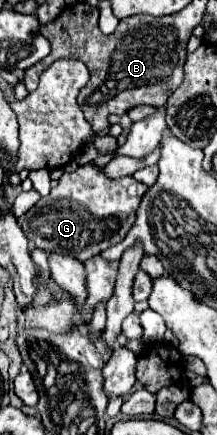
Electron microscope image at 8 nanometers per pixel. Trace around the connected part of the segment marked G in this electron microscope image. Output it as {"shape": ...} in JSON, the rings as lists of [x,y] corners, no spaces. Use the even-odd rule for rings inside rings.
{"shape":[[[87,163],[71,173],[63,173],[59,183],[49,193],[47,207],[33,207],[25,213],[23,231],[35,247],[43,251],[55,251],[71,255],[79,261],[99,255],[101,251],[123,241],[135,221],[135,211],[149,187],[127,175],[121,179],[109,179],[101,173],[101,167]]]}

